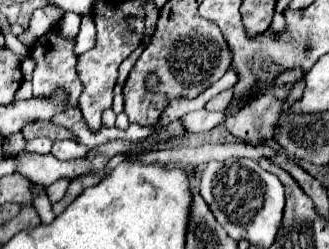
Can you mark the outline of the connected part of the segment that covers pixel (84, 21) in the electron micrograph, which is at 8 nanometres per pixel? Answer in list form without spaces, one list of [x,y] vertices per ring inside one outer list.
[[[92,16],[90,18],[82,18],[80,24],[80,32],[76,36],[76,54],[84,54],[86,50],[94,48],[94,40],[96,40],[96,27]]]

